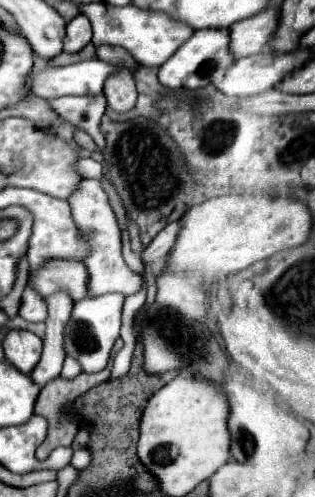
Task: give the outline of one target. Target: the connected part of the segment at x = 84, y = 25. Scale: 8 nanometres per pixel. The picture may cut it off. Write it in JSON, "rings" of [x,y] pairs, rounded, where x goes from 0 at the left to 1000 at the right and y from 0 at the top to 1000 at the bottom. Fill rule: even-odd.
{"rings":[[[238,32],[219,48],[213,48],[213,76],[206,76],[206,105],[251,105],[257,97],[270,97],[289,85],[295,60],[289,60],[289,44],[276,40],[276,32]]]}

